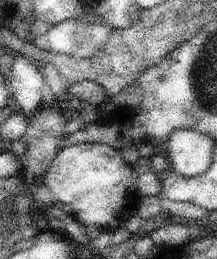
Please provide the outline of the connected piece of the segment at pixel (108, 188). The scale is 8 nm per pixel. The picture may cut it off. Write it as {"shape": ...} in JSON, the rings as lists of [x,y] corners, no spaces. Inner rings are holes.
{"shape":[[[79,143],[63,148],[40,183],[49,188],[57,204],[69,205],[72,216],[81,225],[94,225],[102,233],[115,232],[127,223],[140,207],[142,197],[134,167],[125,161],[119,150],[103,143]]]}

